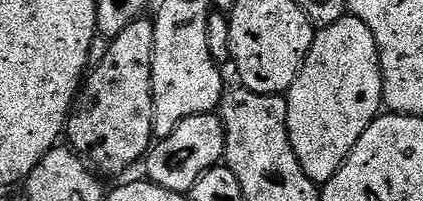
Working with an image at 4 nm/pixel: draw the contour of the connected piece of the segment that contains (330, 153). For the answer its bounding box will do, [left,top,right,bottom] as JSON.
[287,16,384,184]

